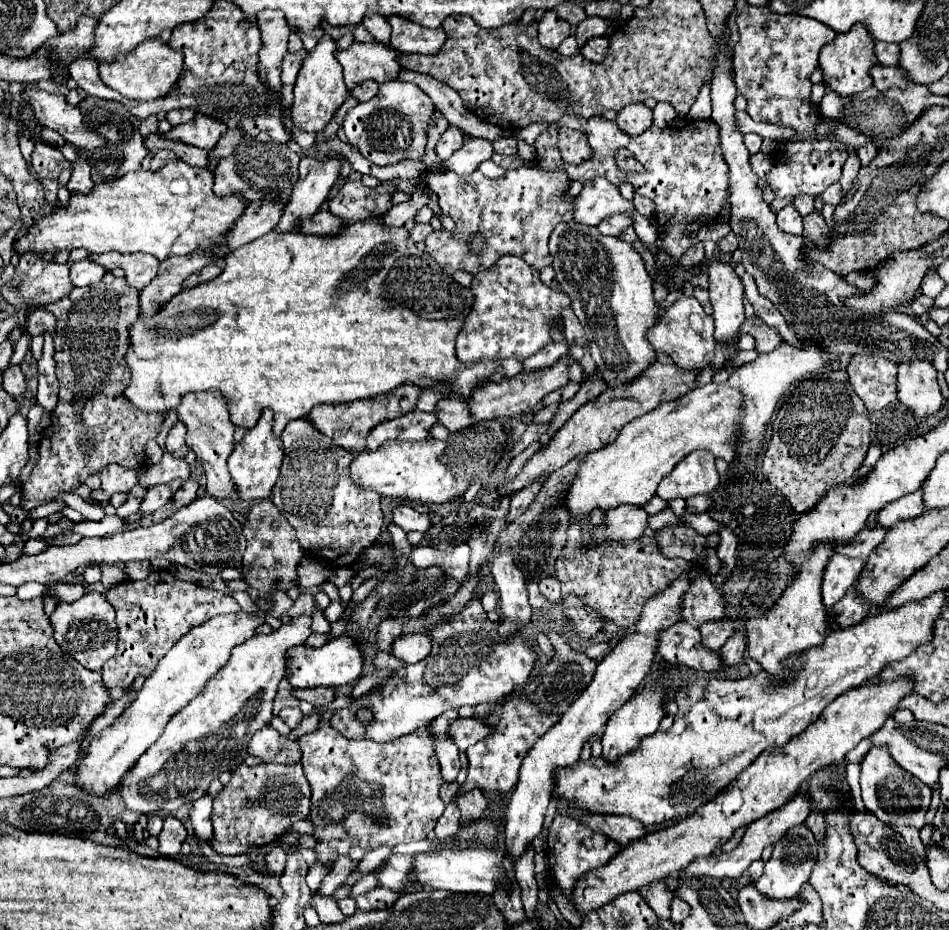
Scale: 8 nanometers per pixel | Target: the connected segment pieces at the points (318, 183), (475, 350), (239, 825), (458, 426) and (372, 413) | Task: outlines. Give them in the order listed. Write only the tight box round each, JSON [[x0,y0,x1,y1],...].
[[276,158,340,234],[456,256,570,362],[210,764,310,856],[438,398,474,432],[304,384,422,452]]

